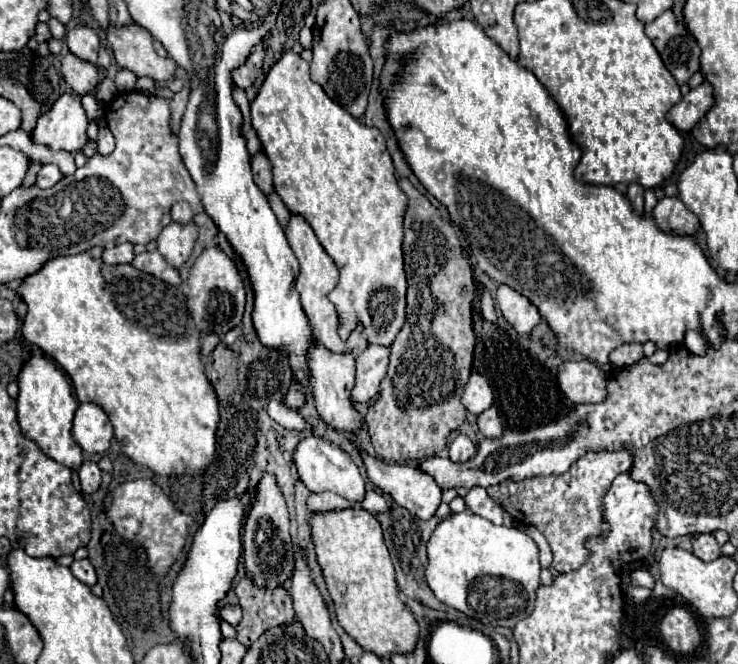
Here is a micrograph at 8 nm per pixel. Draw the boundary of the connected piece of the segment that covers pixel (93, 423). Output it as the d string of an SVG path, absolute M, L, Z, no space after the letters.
M81 404L73 420L73 438L89 454L105 454L113 442L113 426L95 404Z

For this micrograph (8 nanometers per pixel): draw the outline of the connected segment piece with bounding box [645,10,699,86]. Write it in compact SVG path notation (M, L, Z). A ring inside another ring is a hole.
M667 10L653 22L645 24L645 34L651 38L677 84L687 84L689 78L699 70L699 46L691 32L687 32L685 26L675 20L673 12Z

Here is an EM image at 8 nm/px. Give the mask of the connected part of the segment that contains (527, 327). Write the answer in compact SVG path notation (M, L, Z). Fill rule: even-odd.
M501 284L497 290L497 304L501 308L501 314L505 318L505 322L523 338L531 336L533 328L541 322L541 316L537 312L537 308L521 294L517 294L515 290L511 290L509 286Z

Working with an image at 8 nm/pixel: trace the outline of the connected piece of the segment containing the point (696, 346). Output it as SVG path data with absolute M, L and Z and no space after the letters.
M685 332L685 348L693 354L705 354L705 340L697 332Z

